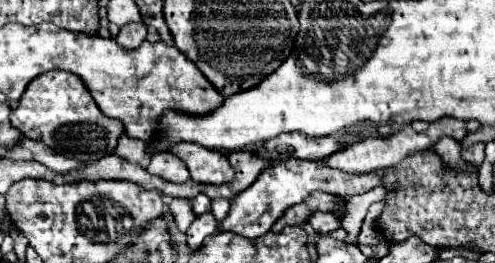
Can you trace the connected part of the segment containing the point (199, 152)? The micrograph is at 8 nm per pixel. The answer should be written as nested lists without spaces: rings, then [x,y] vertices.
[[[176,143],[168,147],[168,151],[188,165],[190,179],[198,183],[228,183],[234,177],[228,159],[218,151],[210,151],[196,143]]]

